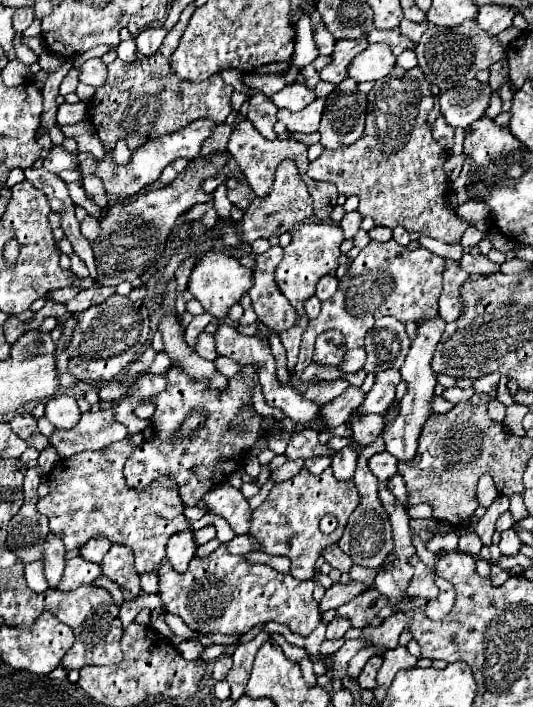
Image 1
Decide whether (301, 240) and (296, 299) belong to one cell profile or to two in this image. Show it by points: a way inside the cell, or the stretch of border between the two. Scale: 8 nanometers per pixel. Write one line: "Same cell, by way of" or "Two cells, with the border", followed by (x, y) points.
Same cell, by way of (300, 280)

